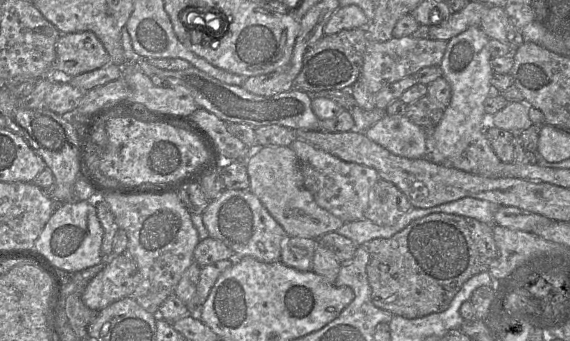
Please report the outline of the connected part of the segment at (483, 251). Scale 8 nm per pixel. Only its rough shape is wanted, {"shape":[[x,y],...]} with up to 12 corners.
{"shape":[[447,213],[365,246],[373,304],[445,311],[499,256],[492,224]]}

